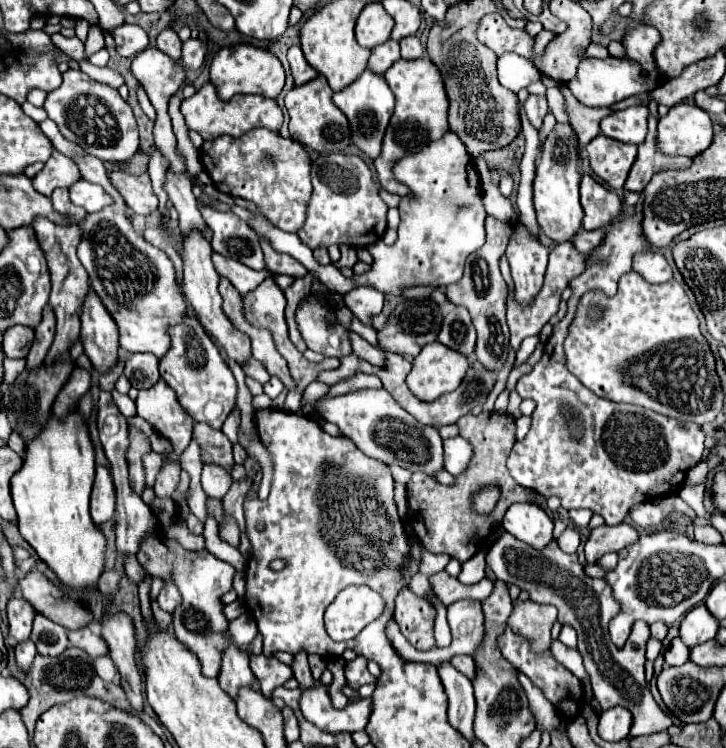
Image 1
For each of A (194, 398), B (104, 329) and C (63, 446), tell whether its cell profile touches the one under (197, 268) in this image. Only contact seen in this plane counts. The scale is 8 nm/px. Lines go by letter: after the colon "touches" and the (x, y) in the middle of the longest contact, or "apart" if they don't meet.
A: touches (205, 330)
B: apart
C: apart

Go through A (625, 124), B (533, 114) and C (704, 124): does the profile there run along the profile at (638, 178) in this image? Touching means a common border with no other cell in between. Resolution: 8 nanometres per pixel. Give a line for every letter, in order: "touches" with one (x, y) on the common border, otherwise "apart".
A: touches (647, 131)
B: apart
C: touches (660, 150)

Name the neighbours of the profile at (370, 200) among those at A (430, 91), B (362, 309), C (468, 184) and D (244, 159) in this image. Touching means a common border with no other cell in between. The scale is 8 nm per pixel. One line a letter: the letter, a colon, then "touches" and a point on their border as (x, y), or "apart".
A: touches (374, 175)
B: apart
C: touches (303, 241)
D: touches (309, 197)

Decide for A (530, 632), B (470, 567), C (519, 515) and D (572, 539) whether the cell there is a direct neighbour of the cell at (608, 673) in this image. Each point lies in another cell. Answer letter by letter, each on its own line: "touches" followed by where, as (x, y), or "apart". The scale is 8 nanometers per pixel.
A: touches (546, 604)
B: touches (485, 557)
C: touches (528, 543)
D: touches (561, 549)

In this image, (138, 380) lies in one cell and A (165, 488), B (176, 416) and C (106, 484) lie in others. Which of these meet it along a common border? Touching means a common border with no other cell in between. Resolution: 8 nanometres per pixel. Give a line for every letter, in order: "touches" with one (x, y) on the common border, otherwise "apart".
A: apart
B: touches (150, 387)
C: apart

